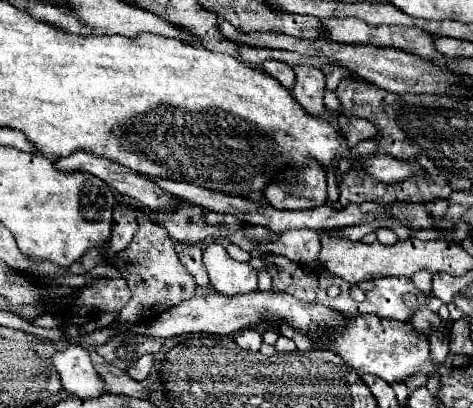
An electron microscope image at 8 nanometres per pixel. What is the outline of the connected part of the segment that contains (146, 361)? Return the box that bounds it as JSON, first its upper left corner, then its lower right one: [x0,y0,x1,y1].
[130,355,154,381]

